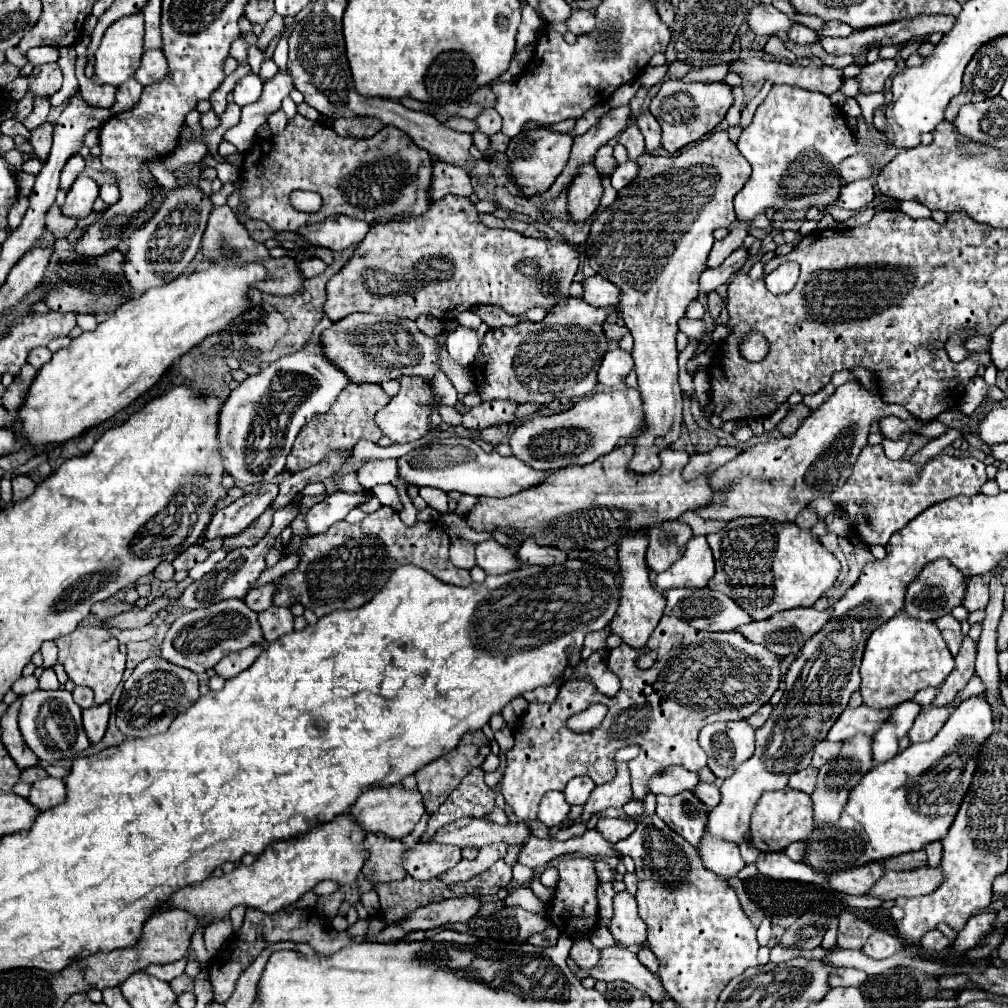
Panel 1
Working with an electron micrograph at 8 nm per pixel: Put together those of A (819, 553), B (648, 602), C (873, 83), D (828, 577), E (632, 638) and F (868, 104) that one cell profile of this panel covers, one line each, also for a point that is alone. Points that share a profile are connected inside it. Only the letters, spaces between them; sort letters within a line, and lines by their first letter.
A D
B E
C
F

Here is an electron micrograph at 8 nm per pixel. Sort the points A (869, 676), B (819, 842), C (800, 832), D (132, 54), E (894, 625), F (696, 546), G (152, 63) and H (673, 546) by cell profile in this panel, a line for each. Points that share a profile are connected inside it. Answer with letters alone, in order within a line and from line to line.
A E
B
C
D
F
G
H

